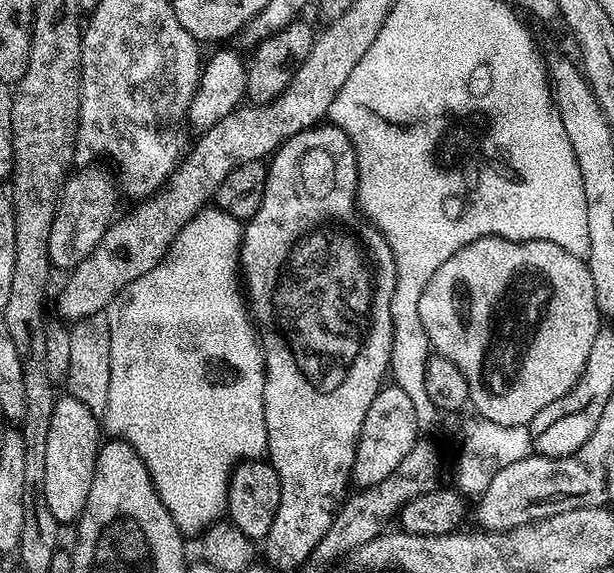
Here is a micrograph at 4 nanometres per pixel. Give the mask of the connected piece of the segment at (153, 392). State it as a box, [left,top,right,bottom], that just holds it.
[103,208,269,535]

